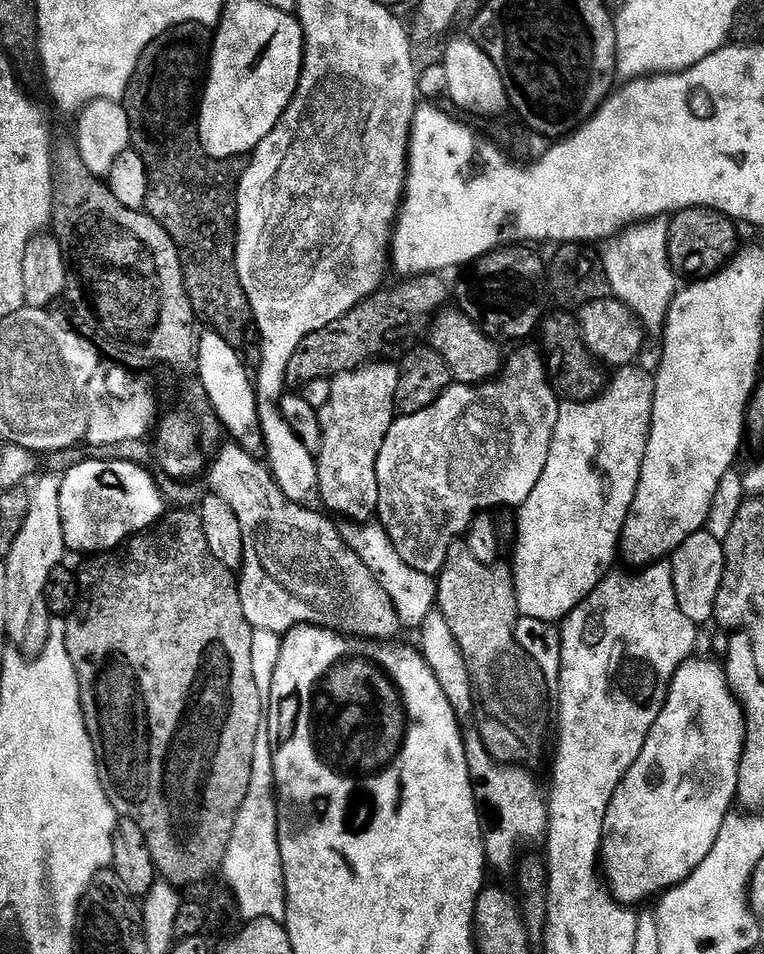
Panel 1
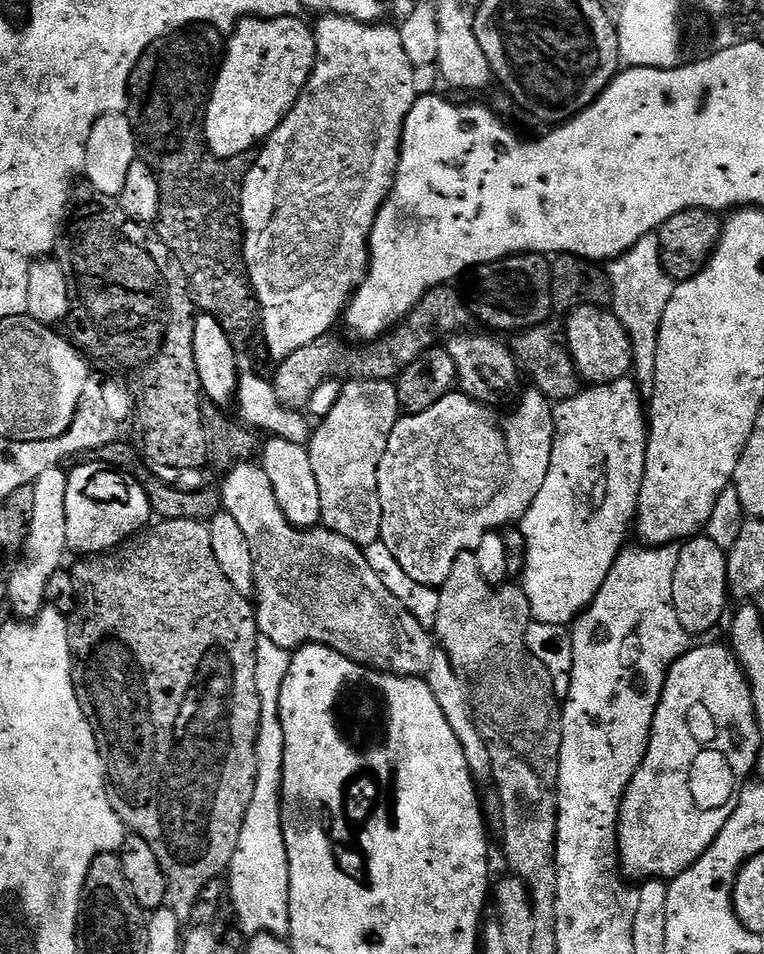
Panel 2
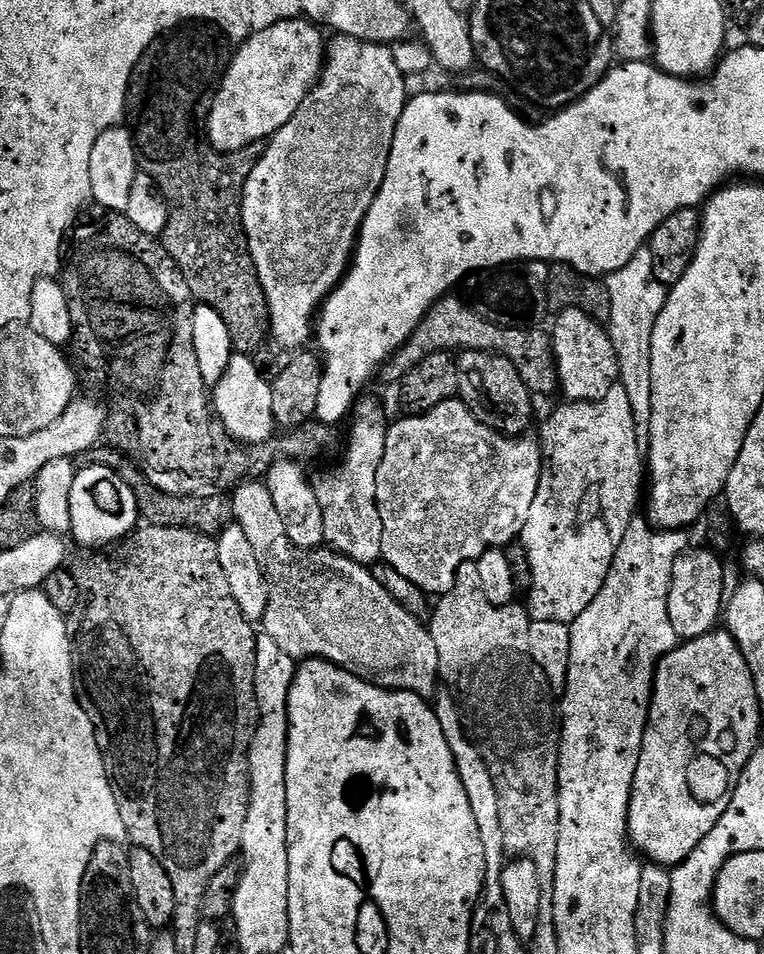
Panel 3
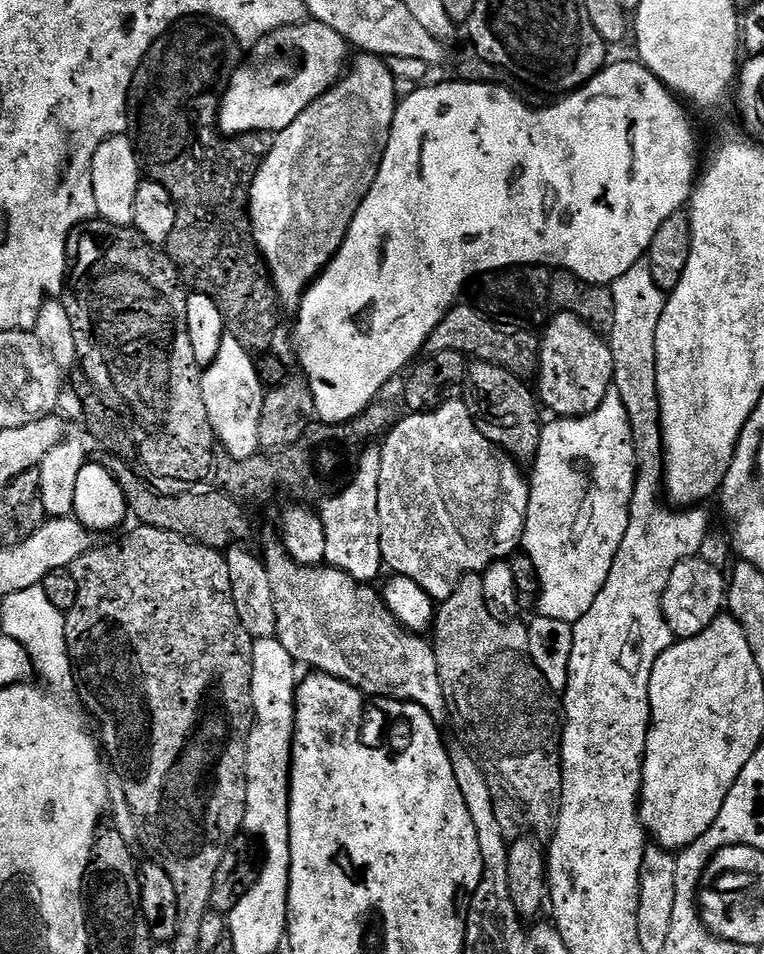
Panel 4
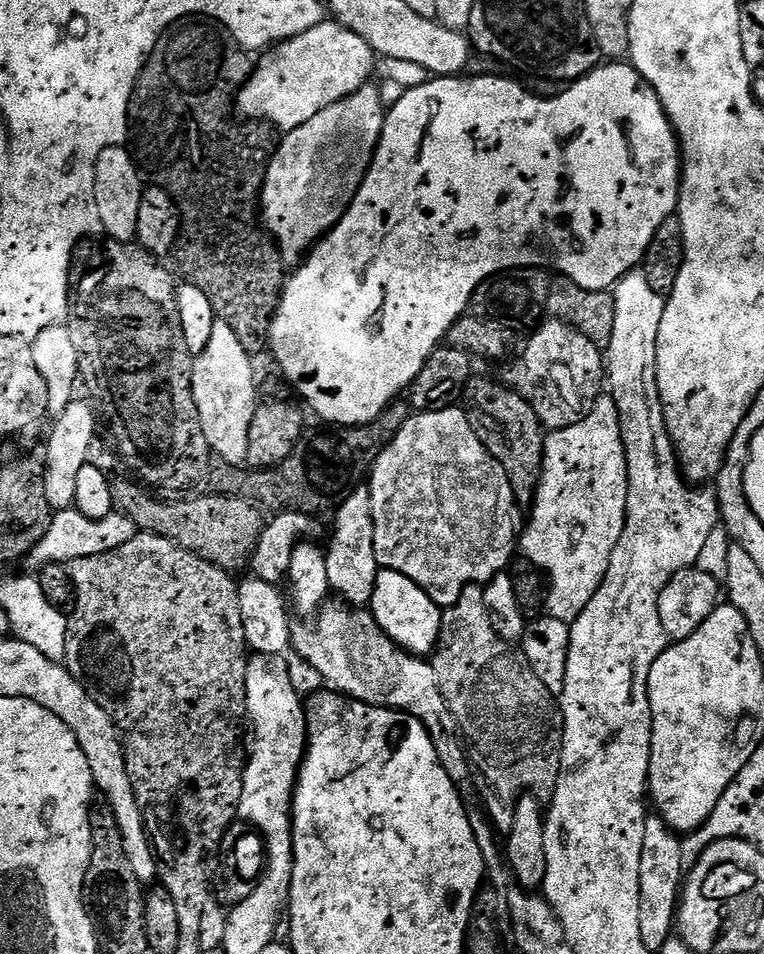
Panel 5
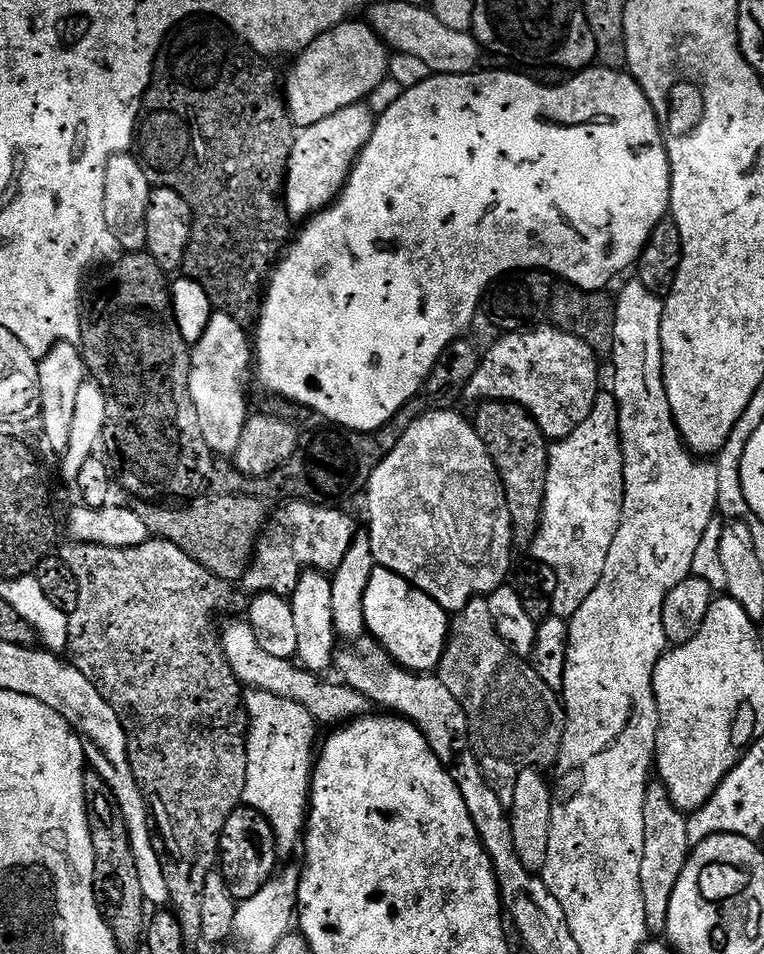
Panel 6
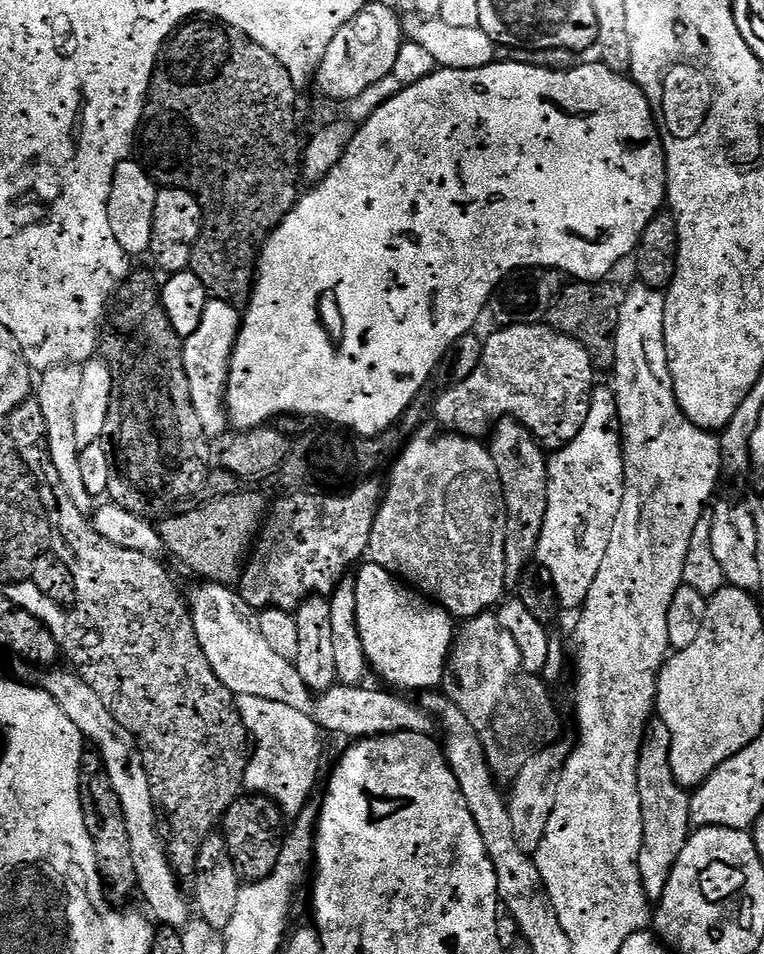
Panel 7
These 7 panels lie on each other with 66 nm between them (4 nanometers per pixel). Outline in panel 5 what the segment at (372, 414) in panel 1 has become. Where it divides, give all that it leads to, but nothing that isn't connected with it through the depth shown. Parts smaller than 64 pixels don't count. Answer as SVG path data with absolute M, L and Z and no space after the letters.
M361 486L344 499L335 509L336 525L332 528L332 541L326 544L326 574L328 587L337 597L352 606L368 606L376 589L376 576L381 566L374 554L374 518L372 517L372 493Z

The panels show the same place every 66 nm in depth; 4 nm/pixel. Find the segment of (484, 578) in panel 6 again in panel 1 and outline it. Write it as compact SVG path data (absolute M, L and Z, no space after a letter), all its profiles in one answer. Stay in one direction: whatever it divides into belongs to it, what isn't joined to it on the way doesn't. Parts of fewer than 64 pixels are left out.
M528 352L525 356L511 356L506 360L506 367L502 375L487 383L479 386L470 384L453 383L451 388L438 398L426 410L418 410L418 414L409 416L400 414L392 421L390 430L386 434L386 442L382 442L382 450L378 454L378 510L376 516L381 528L386 530L394 550L398 550L398 555L408 567L421 571L428 576L439 577L440 572L444 569L444 564L448 560L450 553L453 551L456 539L463 537L465 533L475 523L477 516L491 513L491 508L512 508L519 509L521 504L534 494L534 488L542 478L542 472L546 470L546 462L550 458L550 446L554 438L554 430L558 426L558 414L560 413L561 397L557 396L552 389L552 382L548 378L548 369L542 359L541 353Z

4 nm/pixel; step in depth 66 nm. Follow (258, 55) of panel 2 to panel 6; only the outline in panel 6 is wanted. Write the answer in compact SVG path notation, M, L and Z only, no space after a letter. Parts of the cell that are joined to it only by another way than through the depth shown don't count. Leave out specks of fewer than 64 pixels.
M368 22L337 24L329 32L323 32L311 46L304 49L291 61L292 69L288 77L282 80L282 95L288 112L292 115L292 123L297 129L314 126L314 122L322 122L322 118L330 118L338 114L338 110L346 110L346 106L367 101L368 95L389 79L390 48L375 32Z

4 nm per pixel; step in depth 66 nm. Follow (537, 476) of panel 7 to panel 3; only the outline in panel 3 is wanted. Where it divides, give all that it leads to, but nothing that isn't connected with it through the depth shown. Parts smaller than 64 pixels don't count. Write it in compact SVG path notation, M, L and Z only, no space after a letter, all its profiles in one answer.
M462 352L459 353L460 394L459 399L474 414L496 432L517 438L525 435L532 424L532 403L534 397L529 392L522 374L514 370L514 362L502 358L496 352Z

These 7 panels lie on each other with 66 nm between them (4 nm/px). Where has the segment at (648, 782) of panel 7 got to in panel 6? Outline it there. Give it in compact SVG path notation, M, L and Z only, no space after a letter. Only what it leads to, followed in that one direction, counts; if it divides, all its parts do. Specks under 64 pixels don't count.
M649 783L646 790L646 806L642 806L642 819L646 822L646 842L642 842L642 903L646 906L646 926L649 933L664 932L666 914L670 912L670 897L674 886L682 878L682 870L693 847L688 833L688 816L674 804L666 786Z

